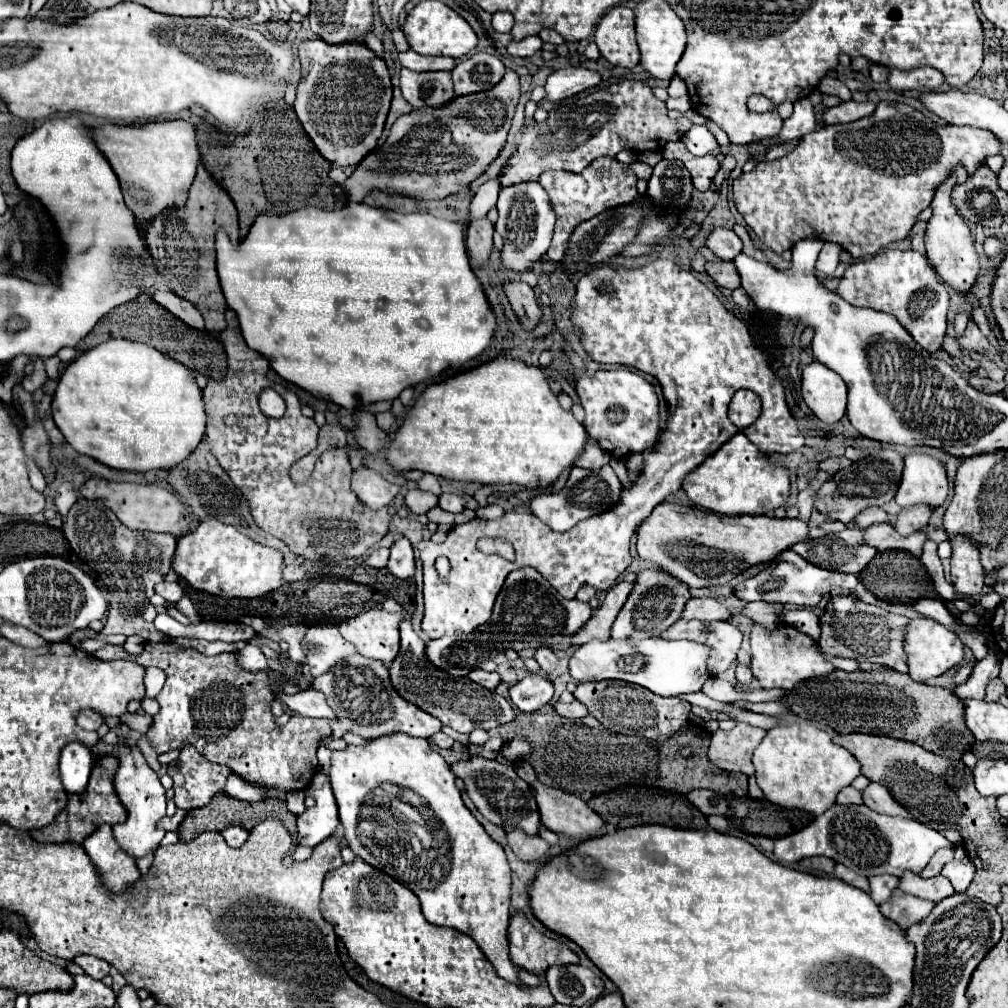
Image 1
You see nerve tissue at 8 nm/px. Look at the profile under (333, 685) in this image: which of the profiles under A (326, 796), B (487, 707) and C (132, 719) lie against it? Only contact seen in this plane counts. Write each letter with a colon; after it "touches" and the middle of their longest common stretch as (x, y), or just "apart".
A: apart
B: touches (411, 702)
C: apart

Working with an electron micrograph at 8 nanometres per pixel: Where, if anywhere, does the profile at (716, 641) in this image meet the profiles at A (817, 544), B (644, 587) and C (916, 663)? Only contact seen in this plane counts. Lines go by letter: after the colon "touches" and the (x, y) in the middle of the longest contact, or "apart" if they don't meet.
A: apart
B: touches (669, 626)
C: apart

